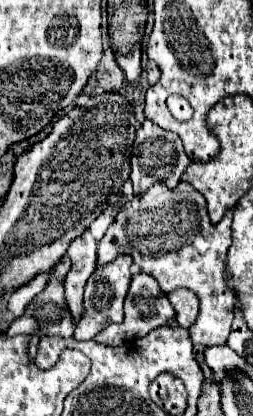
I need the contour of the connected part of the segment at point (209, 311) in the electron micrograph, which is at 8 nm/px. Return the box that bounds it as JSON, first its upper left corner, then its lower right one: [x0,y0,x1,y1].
[98,182,234,344]

